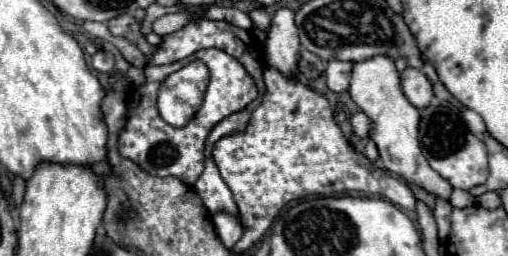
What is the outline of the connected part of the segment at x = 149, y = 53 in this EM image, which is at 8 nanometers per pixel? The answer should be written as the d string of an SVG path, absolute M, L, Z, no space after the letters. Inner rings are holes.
M116 16L108 22L108 28L114 36L124 36L128 38L132 44L136 44L140 48L140 52L146 56L146 58L152 58L156 54L156 46L148 44L146 36L140 34L140 24L132 24L132 16Z

